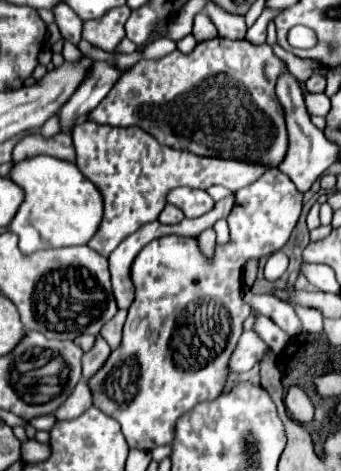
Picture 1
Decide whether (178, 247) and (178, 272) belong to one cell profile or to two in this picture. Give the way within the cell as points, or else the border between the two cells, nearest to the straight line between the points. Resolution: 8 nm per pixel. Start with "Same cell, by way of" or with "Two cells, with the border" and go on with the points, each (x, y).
Same cell, by way of (178, 260)

